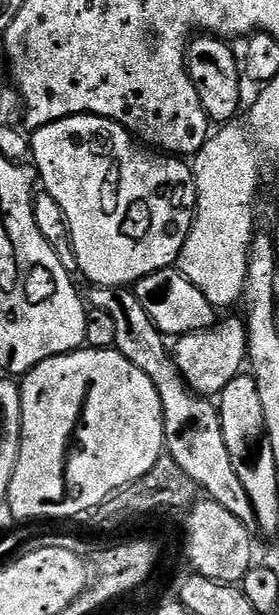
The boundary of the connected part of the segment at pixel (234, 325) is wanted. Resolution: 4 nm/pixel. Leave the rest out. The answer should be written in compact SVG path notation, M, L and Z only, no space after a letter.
M228 317L225 321L223 318L215 327L203 329L200 333L186 333L175 338L176 369L184 376L184 382L193 393L215 398L224 390L226 383L241 376L243 369L240 368L245 368L248 355L248 330L245 322L236 317Z

